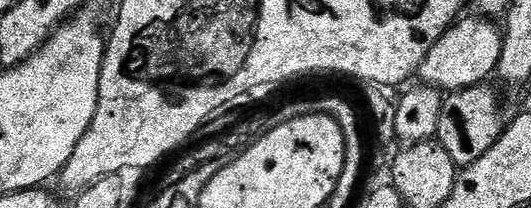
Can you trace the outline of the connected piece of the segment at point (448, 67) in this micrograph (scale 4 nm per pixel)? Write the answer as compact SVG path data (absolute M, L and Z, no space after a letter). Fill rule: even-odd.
M486 16L463 17L454 25L447 28L444 36L436 40L432 52L424 60L420 78L427 86L434 86L443 92L467 90L473 86L483 85L489 74L493 75L498 69L500 52L502 51L503 31L497 21Z

